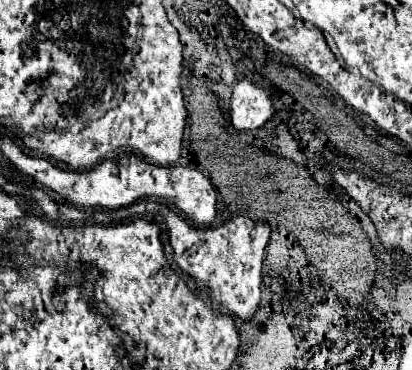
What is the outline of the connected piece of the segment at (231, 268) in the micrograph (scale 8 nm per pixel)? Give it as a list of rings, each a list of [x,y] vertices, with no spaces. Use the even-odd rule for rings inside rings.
[[[137,203],[131,207],[125,207],[123,213],[127,217],[137,215],[161,215],[165,219],[165,225],[169,229],[169,241],[173,247],[173,255],[177,265],[183,269],[183,273],[195,277],[197,285],[211,289],[211,299],[215,307],[221,307],[225,313],[237,315],[243,321],[249,321],[261,299],[261,267],[263,267],[263,249],[267,247],[269,237],[269,225],[251,221],[249,217],[235,215],[229,221],[215,227],[195,227],[181,219],[175,211],[171,211],[167,205],[161,203]]]

